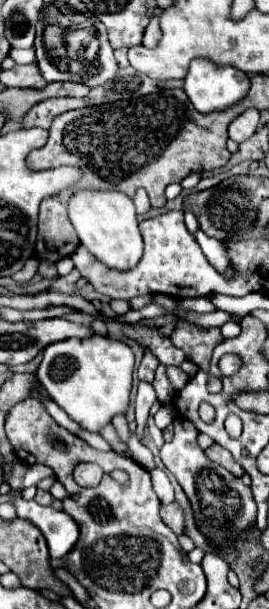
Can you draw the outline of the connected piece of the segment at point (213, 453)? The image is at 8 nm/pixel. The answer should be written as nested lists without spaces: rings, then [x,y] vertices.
[[[218,445],[208,447],[208,449],[206,449],[206,457],[208,457],[210,461],[214,461],[214,463],[222,465],[224,469],[228,469],[228,471],[230,471],[230,473],[234,473],[234,475],[242,473],[242,467],[232,459],[230,451],[226,451],[224,447],[218,447]]]

